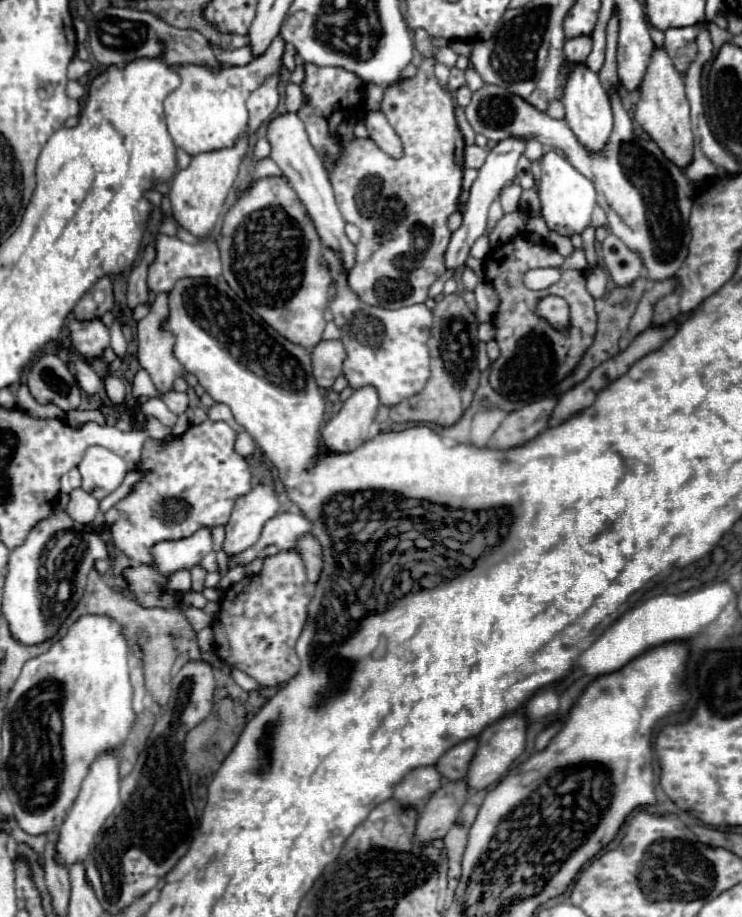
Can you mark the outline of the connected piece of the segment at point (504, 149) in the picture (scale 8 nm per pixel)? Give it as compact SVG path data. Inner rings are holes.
M507 139L507 141L501 141L497 143L485 165L479 169L479 175L475 179L475 183L471 185L471 191L469 191L469 201L463 209L463 225L453 231L453 237L451 237L451 243L447 247L447 257L445 257L445 267L447 269L463 269L465 267L465 259L469 257L469 249L471 245L475 243L477 237L481 237L485 231L487 231L487 215L489 215L489 205L501 195L503 187L507 183L511 183L515 179L515 167L517 167L517 161L519 157L523 155L523 149L525 149L525 141L519 141L519 139Z

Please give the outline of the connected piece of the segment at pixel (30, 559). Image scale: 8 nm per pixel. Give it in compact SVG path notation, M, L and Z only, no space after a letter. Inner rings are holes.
M53 509L49 517L39 521L31 533L27 535L25 543L19 545L17 549L11 551L9 555L9 569L7 569L7 579L5 579L5 593L3 593L3 615L9 621L11 633L17 641L23 641L25 645L35 645L43 643L49 639L57 629L59 621L49 621L47 615L43 613L43 593L39 589L39 561L41 553L47 545L47 541L61 529L73 529L75 521L69 517L67 511L63 509Z

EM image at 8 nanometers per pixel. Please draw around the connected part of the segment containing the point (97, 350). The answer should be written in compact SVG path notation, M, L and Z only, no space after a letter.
M89 319L89 321L69 321L71 331L71 343L77 353L91 357L101 357L105 347L109 347L109 329L103 325L101 319Z

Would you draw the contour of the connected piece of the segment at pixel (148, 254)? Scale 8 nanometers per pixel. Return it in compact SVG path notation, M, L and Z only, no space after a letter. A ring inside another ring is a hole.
M155 239L145 247L139 263L133 267L129 277L129 291L127 291L127 307L135 309L135 305L141 305L149 299L147 289L147 271L149 265L155 261Z

